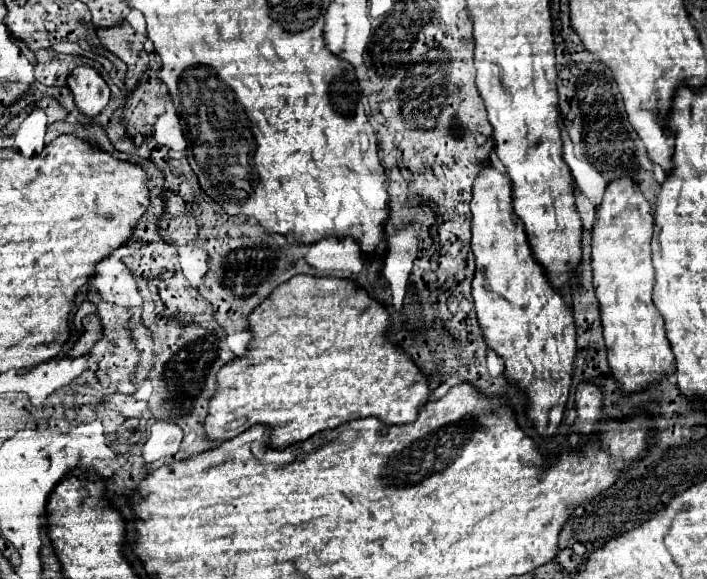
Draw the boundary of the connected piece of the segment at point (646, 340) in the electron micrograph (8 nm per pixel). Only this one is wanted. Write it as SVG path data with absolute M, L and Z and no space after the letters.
M631 178L611 180L605 188L603 202L595 210L595 226L591 232L591 268L593 268L593 288L599 302L603 338L607 346L611 374L623 384L621 386L623 392L637 392L641 388L647 388L649 382L673 370L671 366L673 354L669 340L665 336L665 322L651 298L655 282L655 272L651 266L651 248L649 248L651 230L653 230L651 204L643 196L639 184L633 182Z

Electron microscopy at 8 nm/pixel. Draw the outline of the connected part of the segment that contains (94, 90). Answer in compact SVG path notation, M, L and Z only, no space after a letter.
M77 66L67 78L67 86L75 96L77 108L87 116L99 114L109 102L109 86L91 66Z

